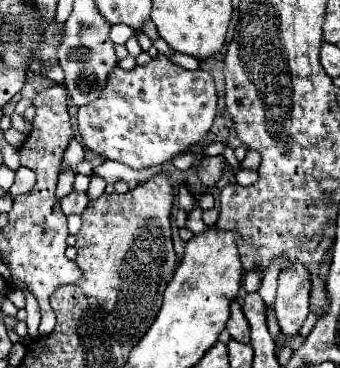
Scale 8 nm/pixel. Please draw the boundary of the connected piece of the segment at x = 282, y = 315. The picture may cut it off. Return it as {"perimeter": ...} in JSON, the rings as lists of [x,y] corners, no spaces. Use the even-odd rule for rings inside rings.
{"perimeter":[[[295,265],[293,269],[279,275],[275,315],[285,337],[299,333],[309,313],[309,291],[311,277],[303,265]]]}

